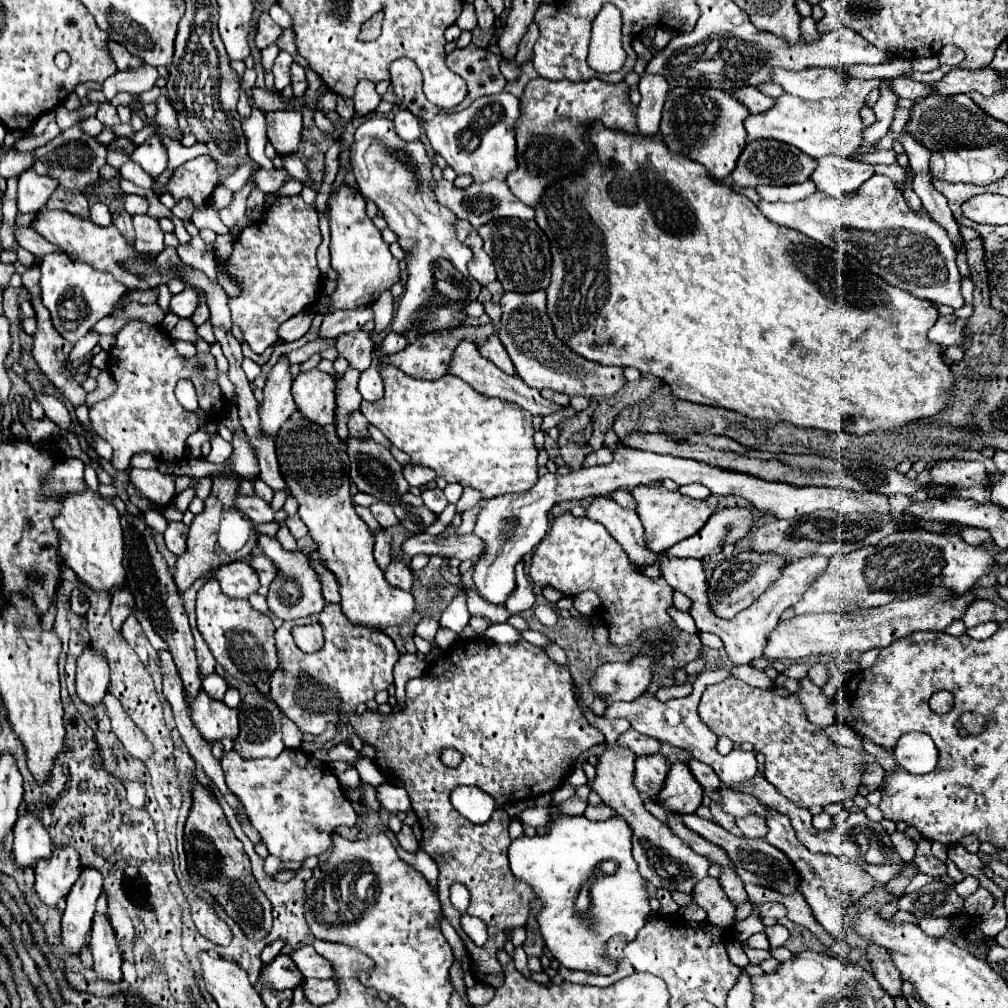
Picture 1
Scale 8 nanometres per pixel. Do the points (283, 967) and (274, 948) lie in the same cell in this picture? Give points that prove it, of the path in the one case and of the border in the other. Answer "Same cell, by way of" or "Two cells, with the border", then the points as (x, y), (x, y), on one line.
Two cells, with the border (264, 964), (270, 963), (271, 961), (273, 961), (273, 959), (275, 959), (275, 957), (277, 957), (277, 955), (281, 954)

